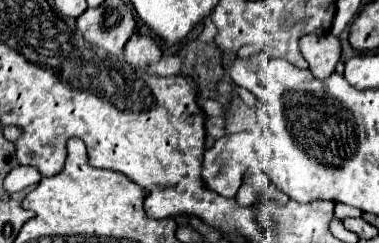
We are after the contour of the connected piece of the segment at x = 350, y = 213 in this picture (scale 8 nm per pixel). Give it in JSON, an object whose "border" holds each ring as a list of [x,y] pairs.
{"border":[[[336,203],[334,208],[334,216],[340,220],[348,217],[360,217],[362,211],[356,207],[352,207],[343,203]]]}

